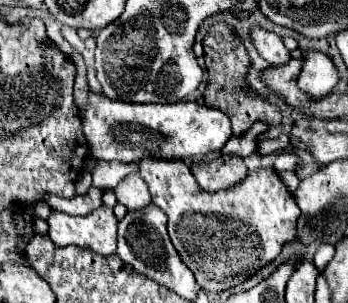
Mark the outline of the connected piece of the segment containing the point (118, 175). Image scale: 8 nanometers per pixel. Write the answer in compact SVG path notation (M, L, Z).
M98 161L98 169L92 173L92 185L94 187L110 187L114 189L122 177L130 175L134 171L134 167L138 167L138 163L132 165L122 165L122 163L106 163L106 161Z

